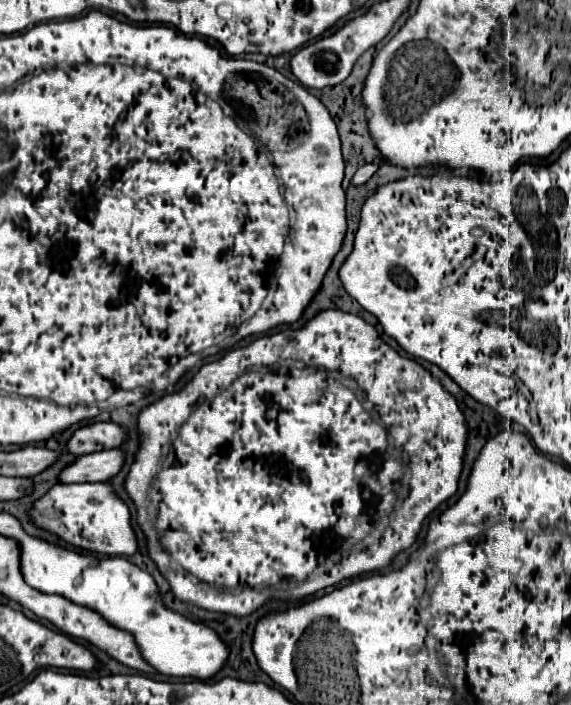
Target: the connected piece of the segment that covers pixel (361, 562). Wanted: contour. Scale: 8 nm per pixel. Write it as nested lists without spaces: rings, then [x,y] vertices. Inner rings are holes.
[[[324,310],[318,316],[314,316],[300,330],[286,328],[278,334],[258,338],[246,348],[230,350],[222,360],[200,367],[183,388],[173,392],[170,396],[164,396],[162,400],[150,404],[148,408],[144,408],[140,412],[138,422],[140,422],[142,444],[136,454],[136,462],[126,478],[126,490],[138,506],[140,524],[146,530],[152,560],[158,564],[160,572],[170,582],[172,592],[178,600],[196,604],[204,610],[236,614],[236,616],[248,616],[252,610],[260,608],[268,598],[286,598],[286,600],[304,598],[326,586],[334,586],[346,578],[388,566],[388,562],[392,560],[394,554],[398,554],[400,550],[414,544],[424,518],[432,510],[436,510],[444,500],[448,500],[452,494],[456,494],[458,476],[462,472],[464,444],[466,444],[464,416],[462,416],[456,400],[442,388],[442,384],[438,380],[434,380],[432,374],[428,370],[424,370],[420,364],[416,364],[410,358],[400,356],[392,346],[388,346],[378,336],[374,326],[370,326],[362,318],[342,312],[342,310]],[[332,372],[340,372],[342,376],[356,380],[358,386],[364,390],[366,398],[374,404],[378,416],[368,414],[362,408],[362,401],[356,397],[353,390],[342,386],[332,376]],[[395,449],[401,452],[400,458],[405,462],[408,458],[408,480],[405,483],[405,479],[402,478],[397,482],[403,492],[402,502],[398,502],[398,496],[396,496],[396,480],[402,476],[404,466],[388,454],[388,452],[395,452]],[[372,514],[380,514],[390,520],[390,526],[384,530],[382,538],[364,550],[342,552],[340,544],[344,540],[350,544],[356,544],[372,532],[372,524],[370,524]],[[322,546],[332,546],[332,566],[326,570],[320,570],[320,566],[318,566],[318,554],[320,554]]]

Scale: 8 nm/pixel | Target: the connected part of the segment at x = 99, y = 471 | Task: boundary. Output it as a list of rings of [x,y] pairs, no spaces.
[[[116,448],[116,450],[102,450],[94,454],[80,456],[74,464],[70,464],[62,474],[60,480],[62,484],[70,482],[104,482],[114,478],[126,462],[126,454]]]

